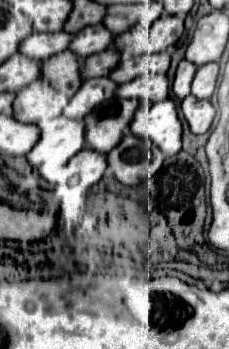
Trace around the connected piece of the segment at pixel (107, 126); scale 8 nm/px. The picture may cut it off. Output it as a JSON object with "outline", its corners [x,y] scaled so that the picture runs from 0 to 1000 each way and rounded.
{"outline":[[[480,284],[393,318],[393,330],[367,335],[384,427],[428,433],[445,444],[489,433],[524,410],[541,370],[559,364],[594,312],[603,289]]]}

